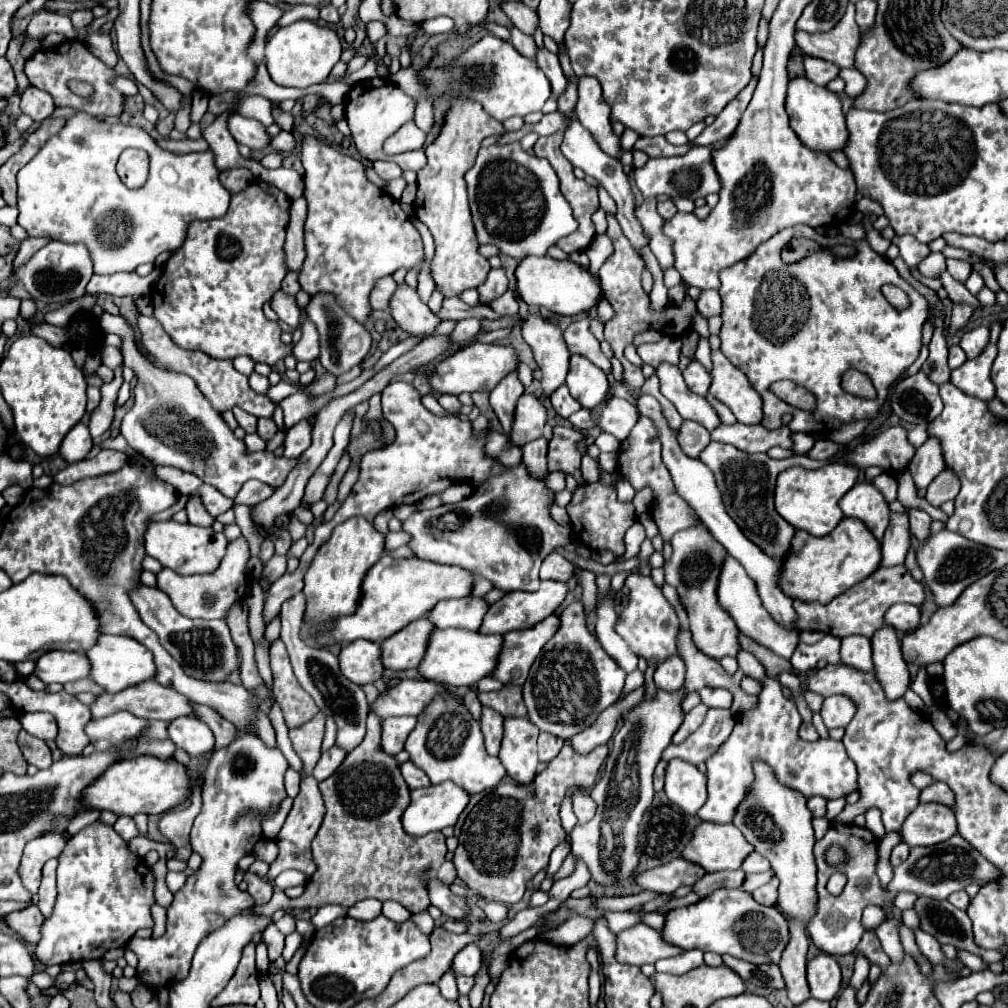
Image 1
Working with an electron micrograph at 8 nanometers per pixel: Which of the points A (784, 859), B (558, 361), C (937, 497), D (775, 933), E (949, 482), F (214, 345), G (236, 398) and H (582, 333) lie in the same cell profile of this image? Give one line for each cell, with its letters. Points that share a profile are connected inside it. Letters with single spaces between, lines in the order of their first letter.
A
B
C E
D
F
G
H

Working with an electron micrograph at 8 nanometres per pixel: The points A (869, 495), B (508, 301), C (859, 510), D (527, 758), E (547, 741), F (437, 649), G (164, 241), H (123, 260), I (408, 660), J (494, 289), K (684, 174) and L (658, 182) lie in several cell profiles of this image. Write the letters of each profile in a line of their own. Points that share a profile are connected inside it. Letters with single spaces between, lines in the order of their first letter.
A C
B
D
E
F
G H
I
J
K L

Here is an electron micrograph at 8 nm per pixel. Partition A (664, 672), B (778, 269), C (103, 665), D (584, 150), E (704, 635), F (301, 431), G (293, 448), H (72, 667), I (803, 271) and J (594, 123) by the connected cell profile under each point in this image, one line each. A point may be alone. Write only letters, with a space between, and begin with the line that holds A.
A
B I
C
D
E
F G
H
J

